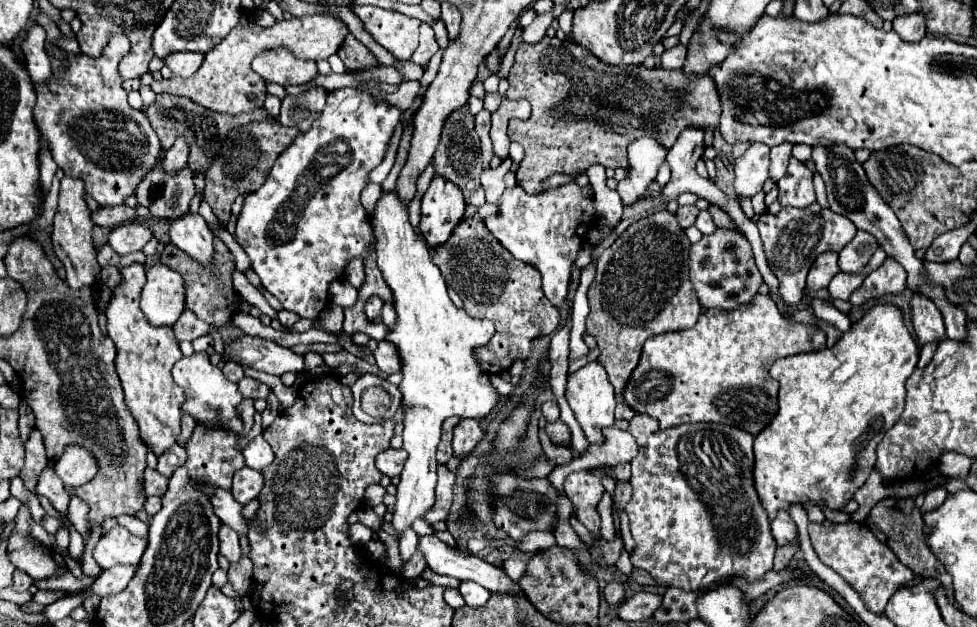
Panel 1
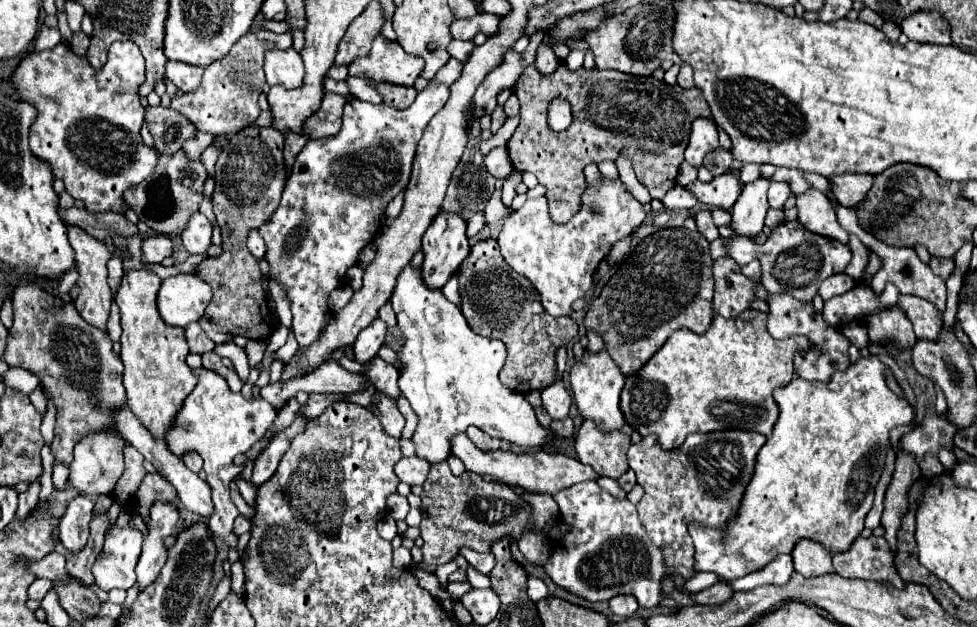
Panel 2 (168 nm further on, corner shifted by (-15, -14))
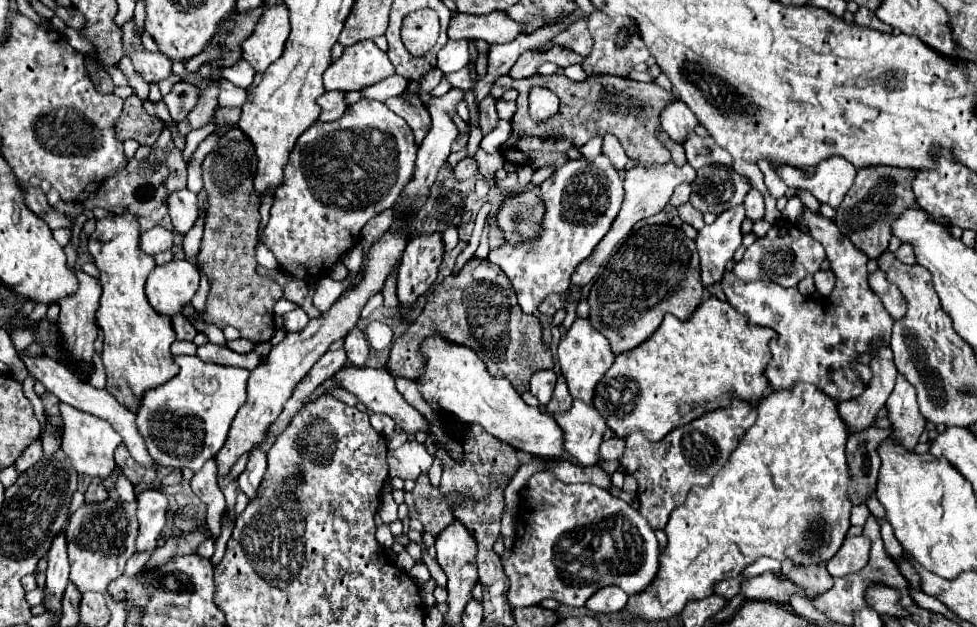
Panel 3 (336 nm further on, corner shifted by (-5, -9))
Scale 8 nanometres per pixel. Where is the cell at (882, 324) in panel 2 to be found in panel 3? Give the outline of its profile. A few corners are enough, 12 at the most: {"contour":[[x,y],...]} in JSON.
{"contour":[[889,347],[871,351],[873,379],[837,407],[849,433],[873,427],[893,391]]}

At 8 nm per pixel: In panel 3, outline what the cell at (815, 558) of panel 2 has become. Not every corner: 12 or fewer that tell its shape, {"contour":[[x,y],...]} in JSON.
{"contour":[[783,563],[783,575],[815,599],[833,587],[821,565]]}

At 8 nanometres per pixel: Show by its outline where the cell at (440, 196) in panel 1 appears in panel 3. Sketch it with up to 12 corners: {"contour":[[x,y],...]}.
{"contour":[[439,233],[409,239],[397,267],[403,317],[443,259]]}

